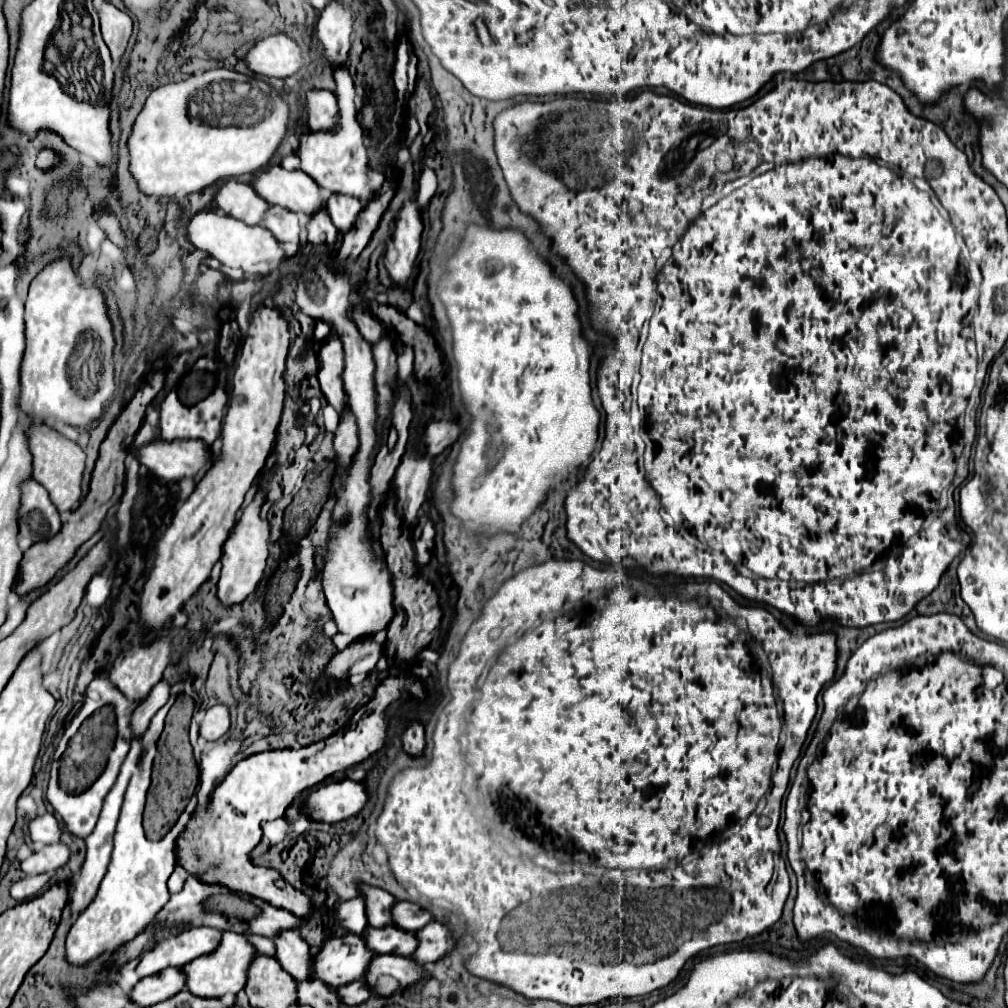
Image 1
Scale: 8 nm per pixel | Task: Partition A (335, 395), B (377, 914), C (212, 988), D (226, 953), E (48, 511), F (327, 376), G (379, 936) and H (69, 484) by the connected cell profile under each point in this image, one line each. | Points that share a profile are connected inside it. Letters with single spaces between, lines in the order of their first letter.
A F
B
C D
E
G
H

